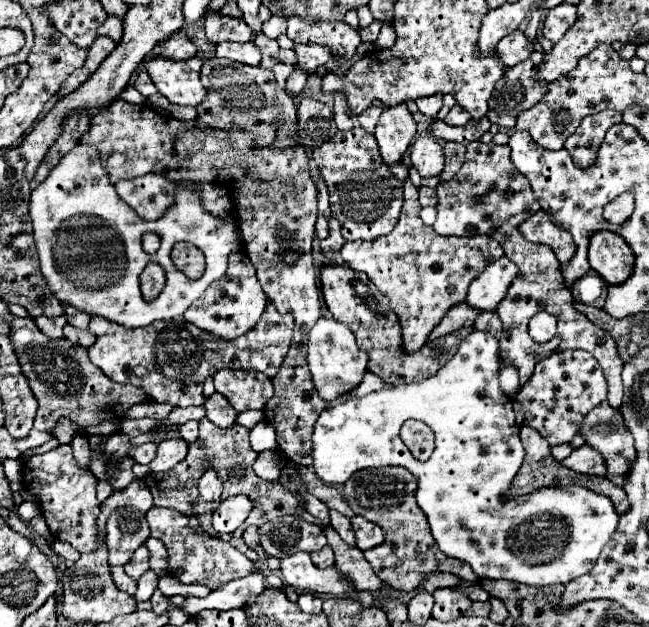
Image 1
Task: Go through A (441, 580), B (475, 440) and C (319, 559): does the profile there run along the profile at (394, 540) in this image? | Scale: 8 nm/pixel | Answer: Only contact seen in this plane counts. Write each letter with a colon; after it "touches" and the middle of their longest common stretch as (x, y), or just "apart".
A: touches (442, 572)
B: touches (401, 467)
C: apart

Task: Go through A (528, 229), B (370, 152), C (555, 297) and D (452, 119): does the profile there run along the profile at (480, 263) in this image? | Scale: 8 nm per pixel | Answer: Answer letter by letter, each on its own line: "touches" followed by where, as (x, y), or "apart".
A: apart
B: touches (392, 228)
C: touches (471, 236)
D: apart

